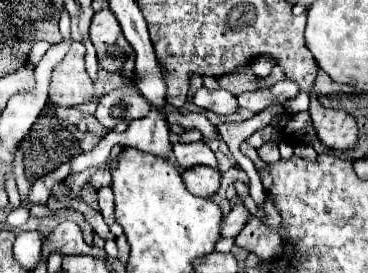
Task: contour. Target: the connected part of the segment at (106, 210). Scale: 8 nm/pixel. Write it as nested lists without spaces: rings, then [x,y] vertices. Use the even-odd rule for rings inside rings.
[[[104,186],[98,190],[98,206],[104,216],[104,222],[108,226],[114,224],[114,192],[110,186]]]

